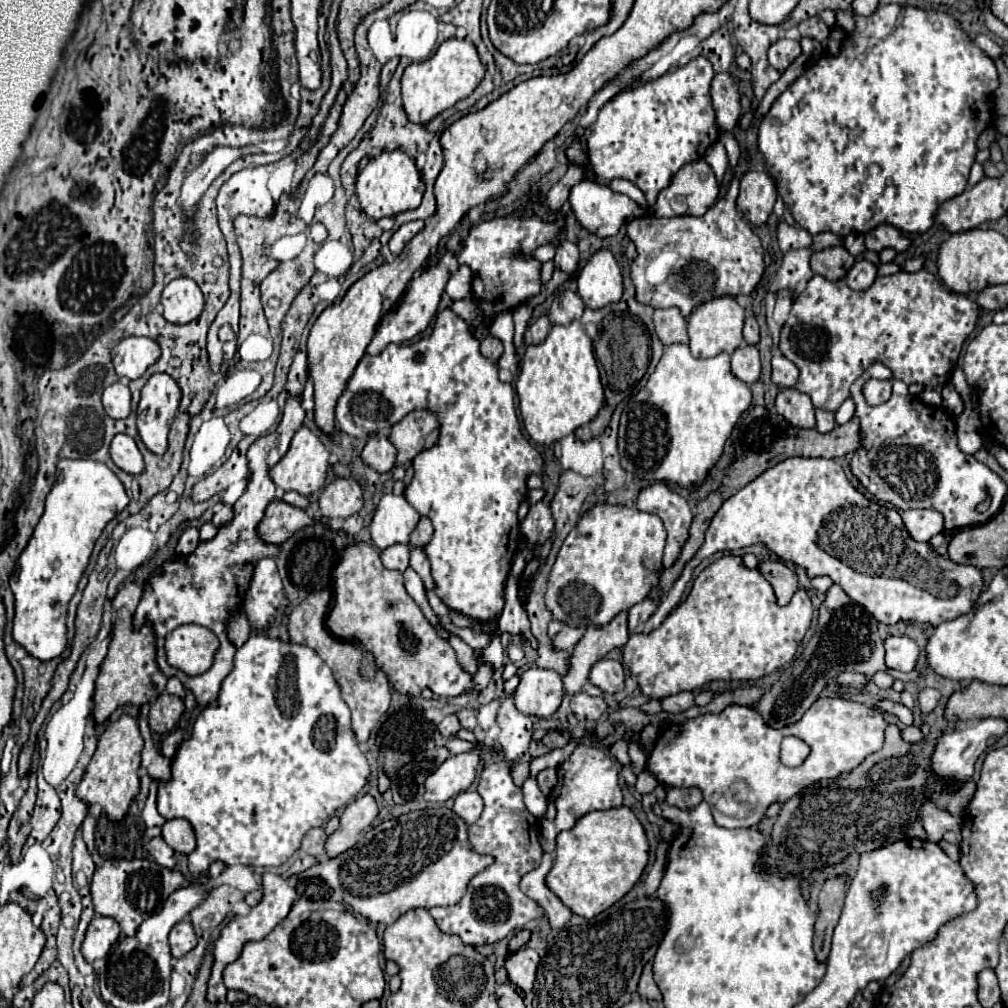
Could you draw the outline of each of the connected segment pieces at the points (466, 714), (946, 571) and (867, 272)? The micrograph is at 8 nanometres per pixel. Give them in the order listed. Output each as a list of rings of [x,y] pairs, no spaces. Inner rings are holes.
[[[464,708],[464,710],[458,712],[458,718],[460,718],[462,728],[468,728],[468,730],[474,730],[476,728],[476,714],[474,714],[474,710]]]
[[[788,458],[760,474],[720,506],[706,530],[702,548],[684,566],[670,594],[662,598],[658,610],[646,622],[644,632],[658,628],[670,610],[678,606],[684,586],[692,578],[692,570],[704,558],[710,558],[714,552],[738,550],[752,544],[764,544],[780,560],[804,568],[808,578],[830,576],[852,600],[888,626],[900,620],[938,626],[940,622],[968,614],[984,586],[978,568],[956,564],[940,556],[928,542],[916,542],[896,508],[886,508],[884,518],[884,506],[860,494],[836,460]],[[888,522],[894,524],[894,530],[890,538],[892,550],[886,560]]]
[[[870,260],[856,262],[844,276],[844,282],[854,290],[866,290],[876,278],[876,266]]]

